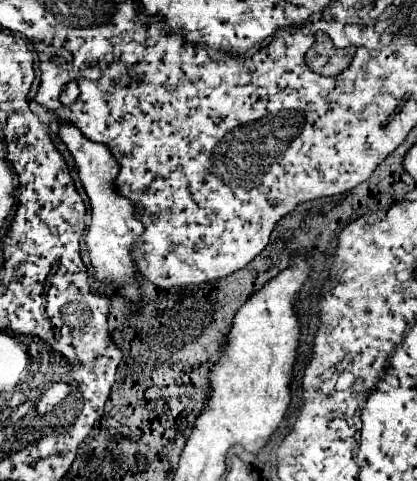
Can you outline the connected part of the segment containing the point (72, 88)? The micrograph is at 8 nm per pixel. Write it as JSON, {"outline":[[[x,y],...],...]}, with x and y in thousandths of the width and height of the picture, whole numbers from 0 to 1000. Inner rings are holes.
{"outline":[[[168,166],[168,170],[153,179],[149,195],[144,195],[144,216],[149,216],[149,220],[168,220],[168,216],[177,216],[177,212],[187,208],[187,200],[192,200],[187,175],[182,175],[182,166]]]}

